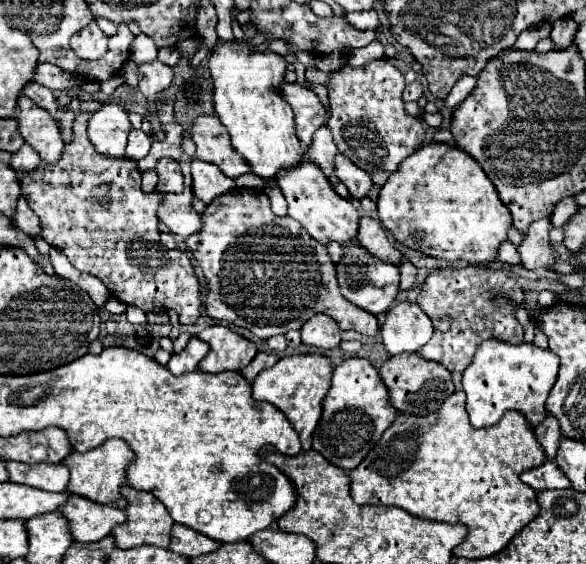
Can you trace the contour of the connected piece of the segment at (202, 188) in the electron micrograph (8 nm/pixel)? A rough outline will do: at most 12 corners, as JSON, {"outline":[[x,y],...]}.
{"outline":[[190,137],[182,143],[191,159],[192,190],[210,204],[236,184],[218,166],[195,156]]}

